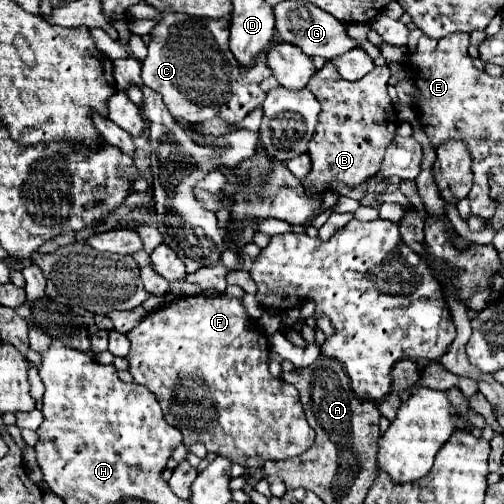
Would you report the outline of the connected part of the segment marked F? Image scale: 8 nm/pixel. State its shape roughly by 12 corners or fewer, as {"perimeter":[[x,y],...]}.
{"perimeter":[[177,298],[128,371],[246,469],[314,443],[240,299]]}

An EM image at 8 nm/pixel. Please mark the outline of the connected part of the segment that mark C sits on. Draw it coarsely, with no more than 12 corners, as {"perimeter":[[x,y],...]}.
{"perimeter":[[162,13],[142,81],[176,119],[240,123],[272,73],[228,19]]}

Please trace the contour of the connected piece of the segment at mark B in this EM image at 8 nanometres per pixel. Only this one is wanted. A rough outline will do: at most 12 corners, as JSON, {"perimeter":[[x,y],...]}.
{"perimeter":[[332,61],[308,143],[310,191],[360,185],[396,137],[390,69],[350,83]]}

